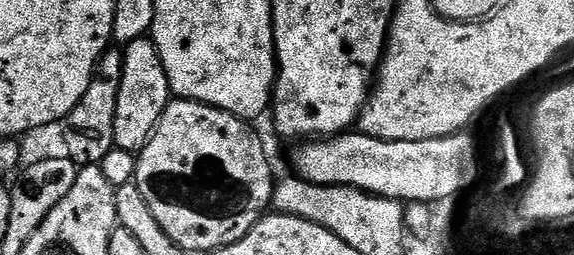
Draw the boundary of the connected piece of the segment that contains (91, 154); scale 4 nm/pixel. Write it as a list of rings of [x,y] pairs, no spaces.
[[[108,49],[103,52],[95,66],[95,73],[91,76],[89,89],[85,89],[85,97],[81,97],[81,101],[77,101],[74,109],[62,120],[66,145],[69,148],[68,158],[79,167],[102,164],[107,154],[116,150],[113,121],[117,113],[117,93],[121,89],[123,76],[123,52],[115,50]]]

